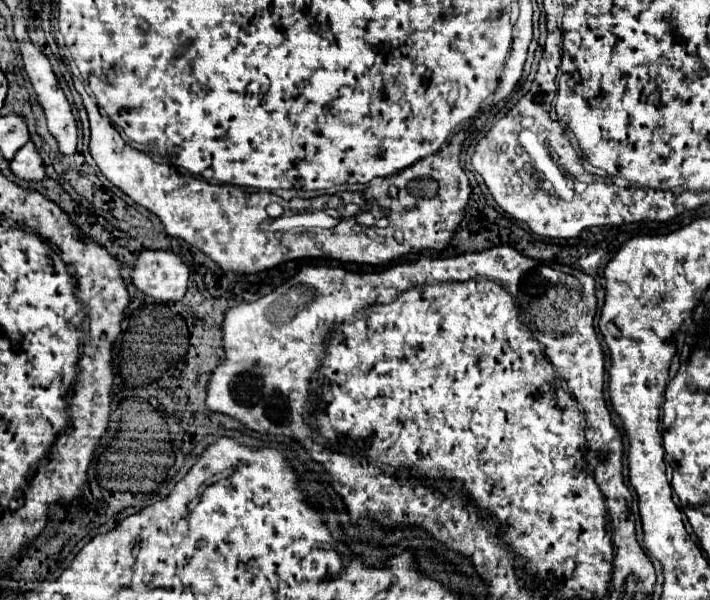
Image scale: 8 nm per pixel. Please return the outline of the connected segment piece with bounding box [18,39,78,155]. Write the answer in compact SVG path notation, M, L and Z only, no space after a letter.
M30 39L22 41L18 45L18 51L22 55L22 61L24 61L24 69L26 69L26 75L32 83L32 89L36 93L36 101L38 105L44 109L44 117L46 117L46 125L48 125L48 131L52 133L52 137L56 139L58 143L58 149L60 153L64 155L74 155L76 153L76 143L78 143L78 129L76 129L76 121L74 121L74 115L70 111L70 105L58 85L58 79L56 75L52 73L52 67L50 67L50 61L46 59L46 55L30 43Z

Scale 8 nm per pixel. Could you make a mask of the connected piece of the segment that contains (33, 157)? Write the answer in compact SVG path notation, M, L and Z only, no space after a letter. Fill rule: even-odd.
M26 143L16 157L10 161L10 169L18 179L24 181L42 181L44 179L44 163L34 147L34 143Z

